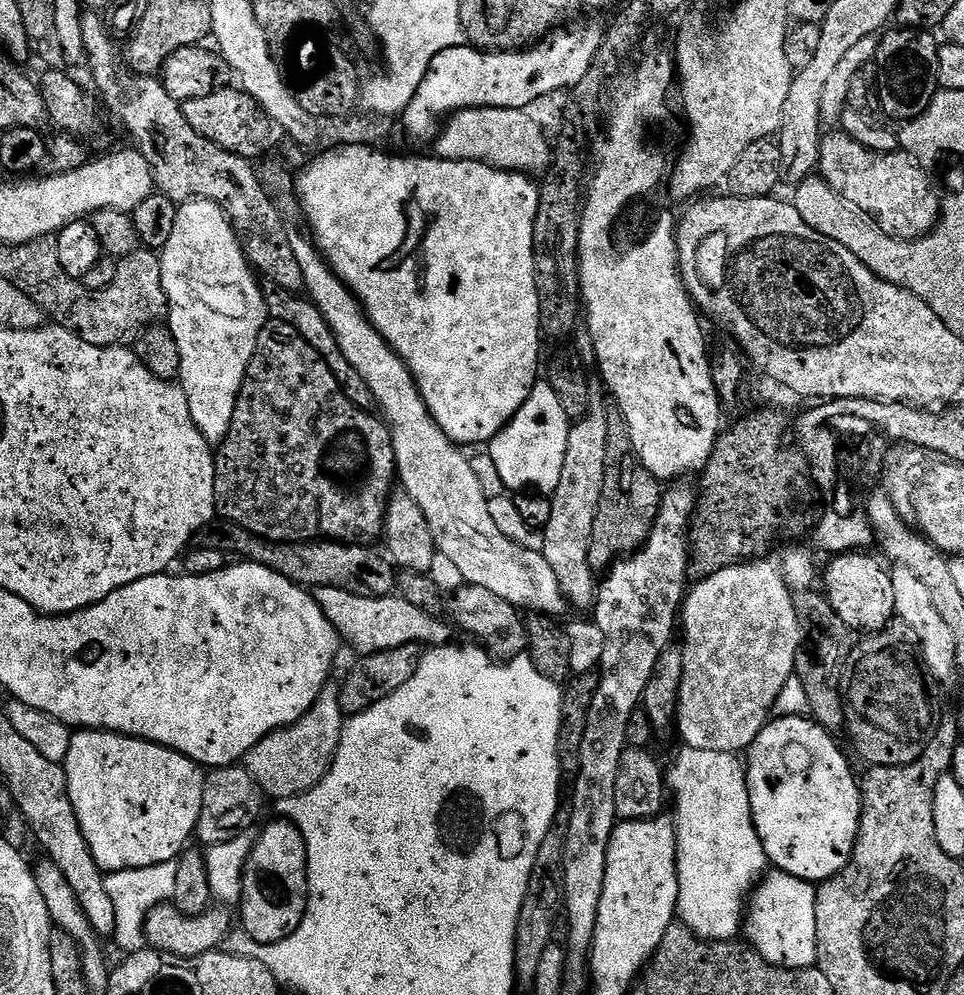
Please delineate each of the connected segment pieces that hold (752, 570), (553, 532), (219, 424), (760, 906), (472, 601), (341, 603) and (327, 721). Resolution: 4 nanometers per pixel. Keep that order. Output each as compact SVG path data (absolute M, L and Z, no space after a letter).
M757 558L751 562L742 564L730 565L729 568L719 570L716 574L710 574L705 580L697 580L687 589L684 603L682 605L682 632L684 628L684 644L682 643L682 651L684 653L684 677L682 678L682 686L680 687L680 697L676 703L676 723L674 725L675 731L680 731L680 736L684 739L683 743L690 748L697 748L698 750L722 750L723 752L735 752L737 754L743 753L745 750L752 747L752 743L758 738L758 734L763 730L764 725L768 723L770 717L773 715L776 707L776 699L782 694L783 687L786 686L788 679L794 676L796 671L796 655L800 649L801 634L800 634L800 619L796 613L796 607L792 601L794 593L788 588L788 583L781 576L781 569L774 563L767 564L769 561L764 558Z
M593 391L587 413L582 420L575 421L568 429L566 462L562 462L562 478L551 493L552 513L550 522L542 530L542 549L550 570L558 578L558 586L564 599L573 609L595 609L598 591L598 576L590 566L590 542L594 530L594 518L602 494L604 479L610 467L608 460L608 408L604 405L603 391Z
M186 200L177 207L174 231L170 233L170 242L166 242L159 257L162 286L168 299L166 323L174 334L174 342L178 342L180 355L178 383L186 394L186 402L190 402L190 418L194 418L194 426L198 426L202 438L209 444L218 446L230 430L234 406L256 349L258 334L270 319L264 290L257 273L244 256L244 248L232 228L231 220L209 200Z
M772 870L757 883L746 904L742 932L767 964L779 968L811 968L816 963L816 889L802 878Z
M465 584L463 588L447 597L446 612L449 612L447 615L451 623L459 631L461 628L478 639L475 641L478 641L479 647L497 661L510 661L527 649L528 630L522 619L521 609L506 602L506 598L498 598L498 594L493 594L491 590L485 590L477 584Z
M322 586L315 589L314 595L318 606L322 606L322 614L330 618L341 641L347 647L349 644L356 651L357 657L378 654L382 650L394 650L407 644L448 646L453 643L454 628L447 619L439 620L439 615L418 610L418 606L406 602L399 594L359 596L357 592L334 590L334 586Z
M329 682L318 694L314 706L296 724L271 732L258 746L247 752L242 766L254 778L254 782L265 797L273 801L301 796L308 792L328 773L329 766L340 748L340 739L346 713L340 709L340 690L335 683Z

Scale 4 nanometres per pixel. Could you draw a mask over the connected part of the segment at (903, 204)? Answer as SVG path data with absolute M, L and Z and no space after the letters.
M842 130L829 132L832 133L829 136L827 133L821 139L818 149L818 176L820 172L819 179L827 184L830 190L834 190L834 194L839 196L845 205L863 214L887 236L893 236L896 240L917 240L928 235L936 227L942 211L942 196L932 189L932 184L928 181L929 173L925 169L896 152L868 152L866 146L854 142Z

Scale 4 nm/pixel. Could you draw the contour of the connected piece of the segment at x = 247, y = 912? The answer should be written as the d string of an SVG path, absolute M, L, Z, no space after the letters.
M276 818L273 824L264 828L261 836L255 837L252 853L244 864L244 876L241 878L241 896L238 903L240 920L244 923L245 937L259 944L277 944L282 938L294 934L304 917L308 905L308 851L304 836L296 824L283 818Z

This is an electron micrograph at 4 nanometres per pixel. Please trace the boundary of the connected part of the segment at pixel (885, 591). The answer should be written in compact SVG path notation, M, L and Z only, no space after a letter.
M864 550L841 552L829 559L832 561L828 569L822 572L823 595L834 606L838 618L842 618L842 622L846 622L846 626L856 634L876 634L872 632L882 631L896 616L892 573L868 555L872 554Z

